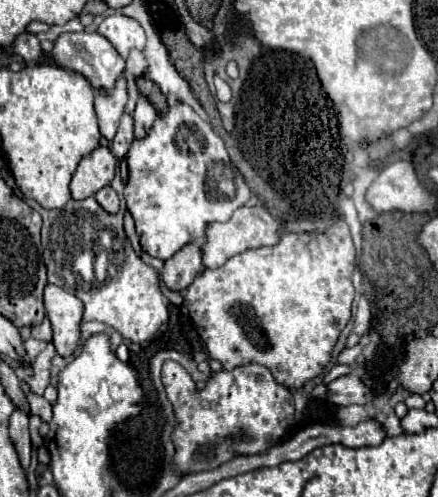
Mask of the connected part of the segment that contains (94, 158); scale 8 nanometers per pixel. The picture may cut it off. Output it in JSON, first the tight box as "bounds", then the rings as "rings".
{"bounds":[71,146,117,200],"rings":[[[105,146],[95,148],[79,162],[71,180],[71,196],[75,200],[83,200],[93,196],[101,188],[109,186],[115,176],[115,168],[117,168],[117,160],[111,154],[111,150]]]}

